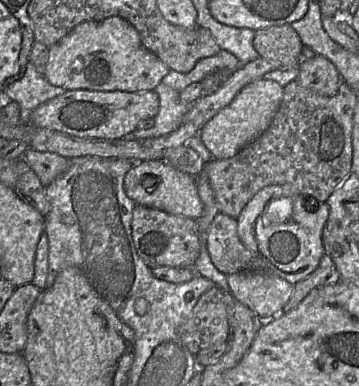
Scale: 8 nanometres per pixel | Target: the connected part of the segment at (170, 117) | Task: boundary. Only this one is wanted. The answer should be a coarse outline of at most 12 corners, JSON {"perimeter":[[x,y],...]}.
{"perimeter":[[161,81],[155,124],[121,139],[144,140],[176,130],[191,105]]}

